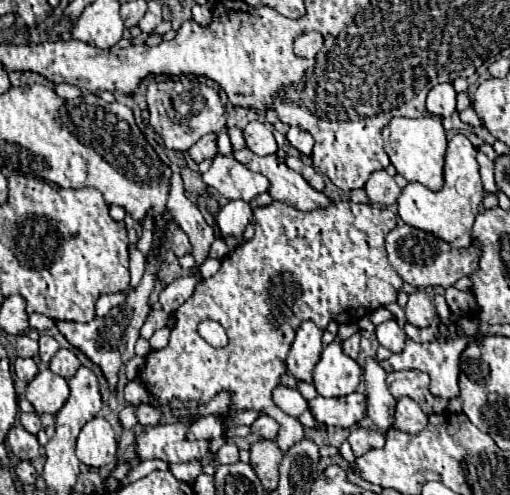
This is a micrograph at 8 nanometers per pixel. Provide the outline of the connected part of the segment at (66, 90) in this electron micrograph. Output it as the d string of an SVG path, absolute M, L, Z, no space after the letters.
M57 84L57 86L55 86L55 94L57 94L59 98L63 98L63 100L69 100L69 98L79 98L79 96L83 96L83 92L81 92L79 88L71 86L71 84Z

